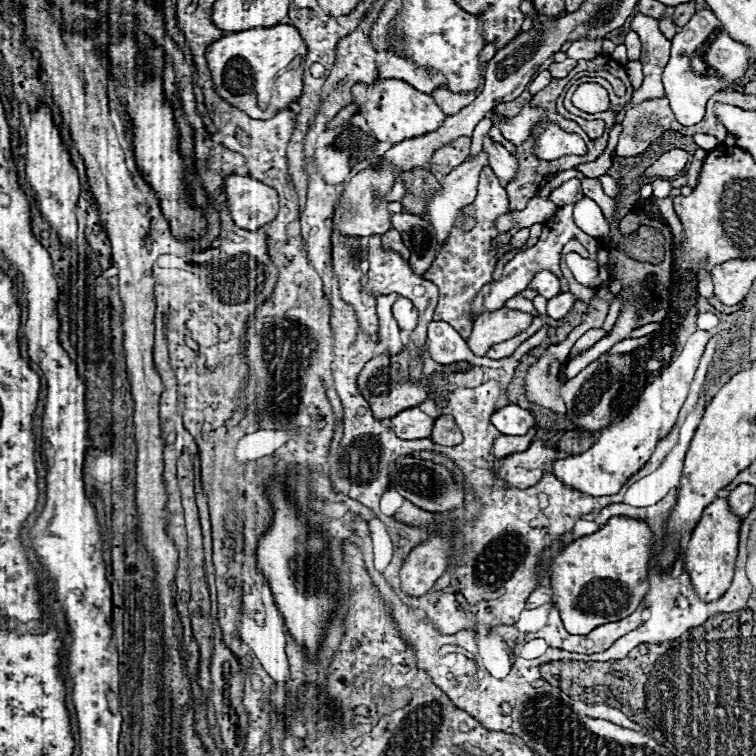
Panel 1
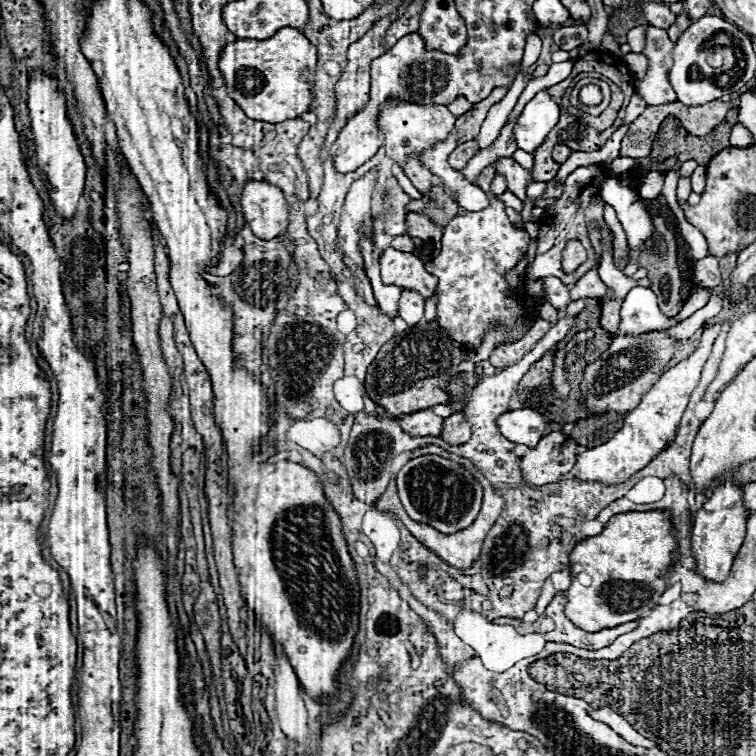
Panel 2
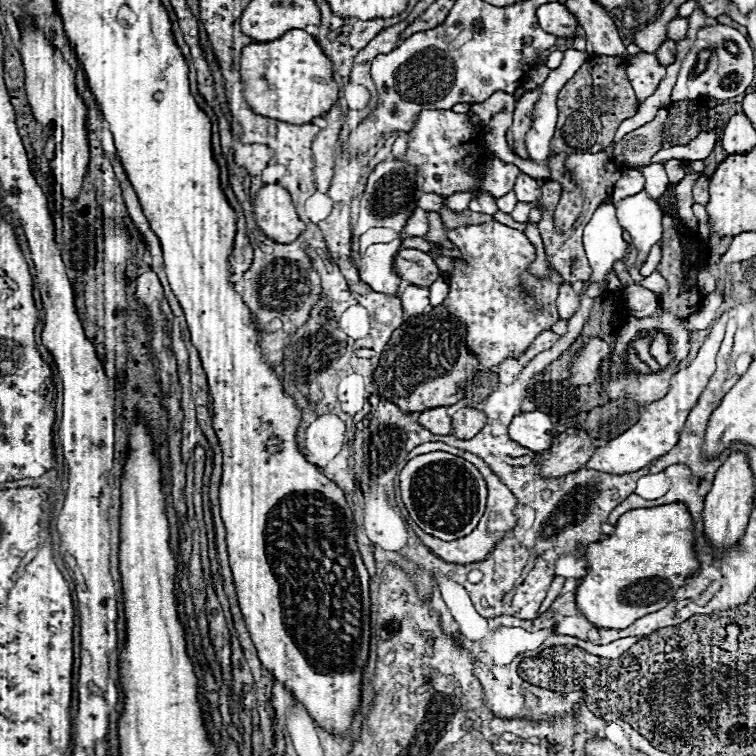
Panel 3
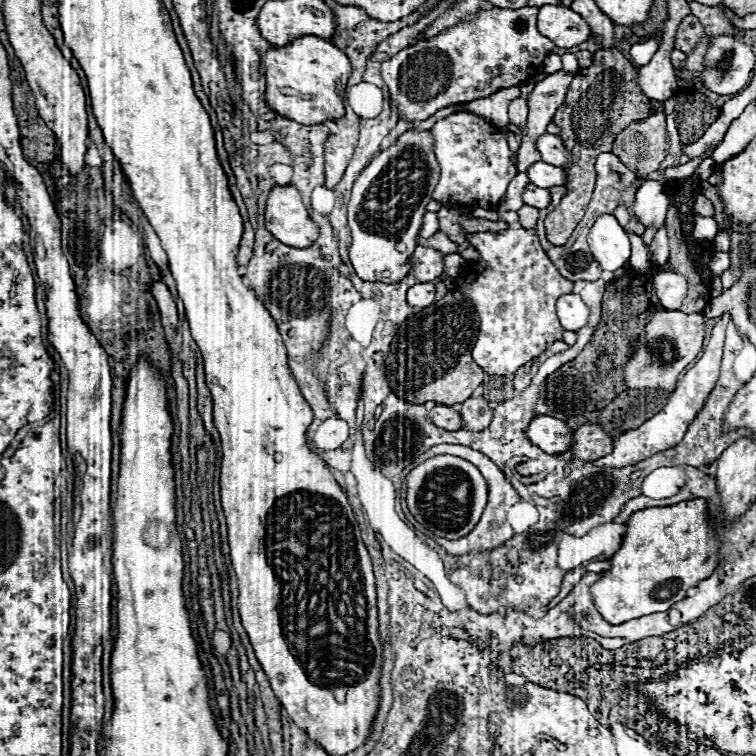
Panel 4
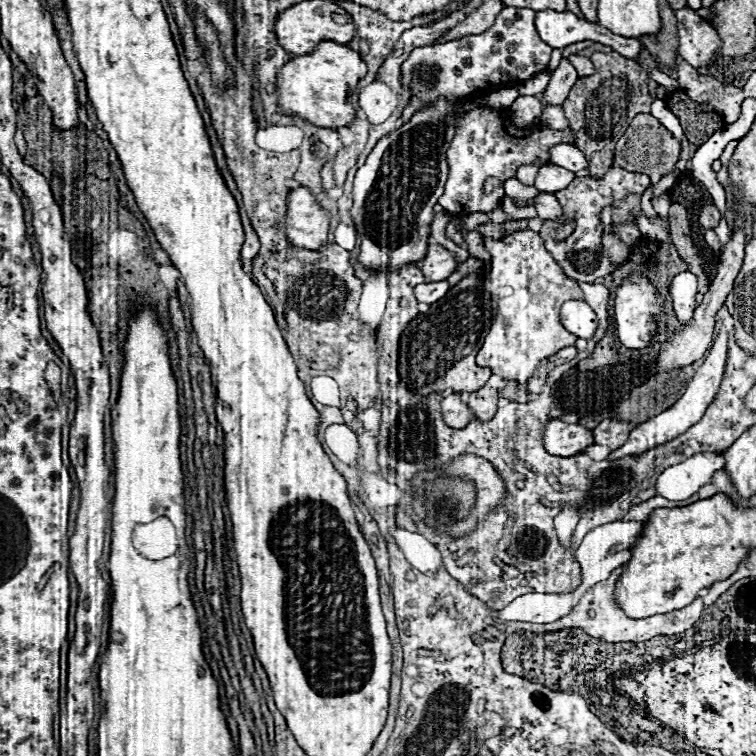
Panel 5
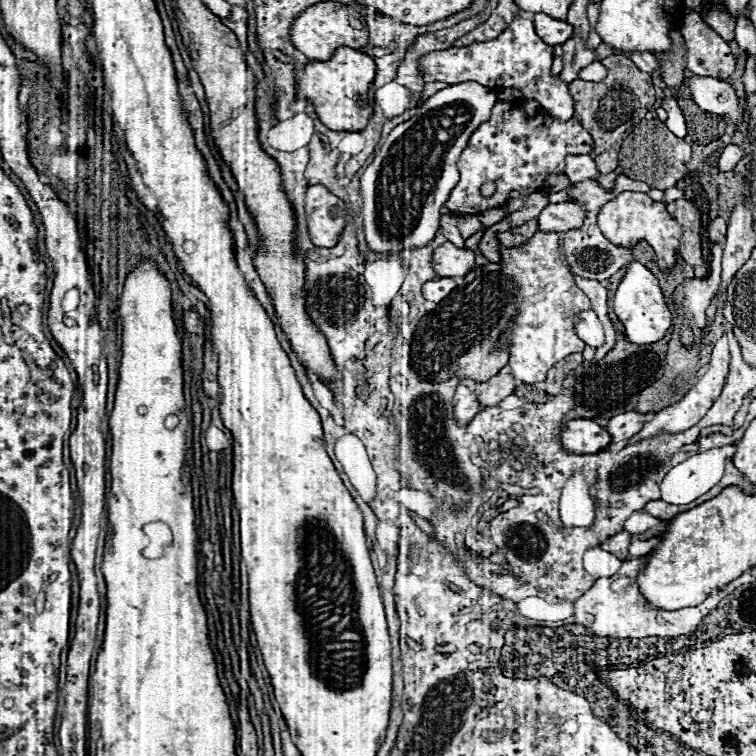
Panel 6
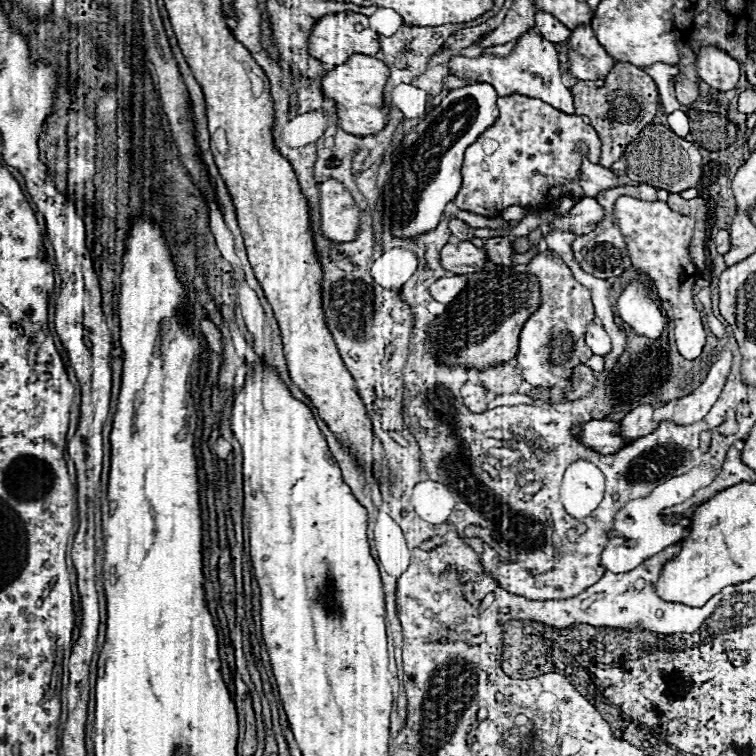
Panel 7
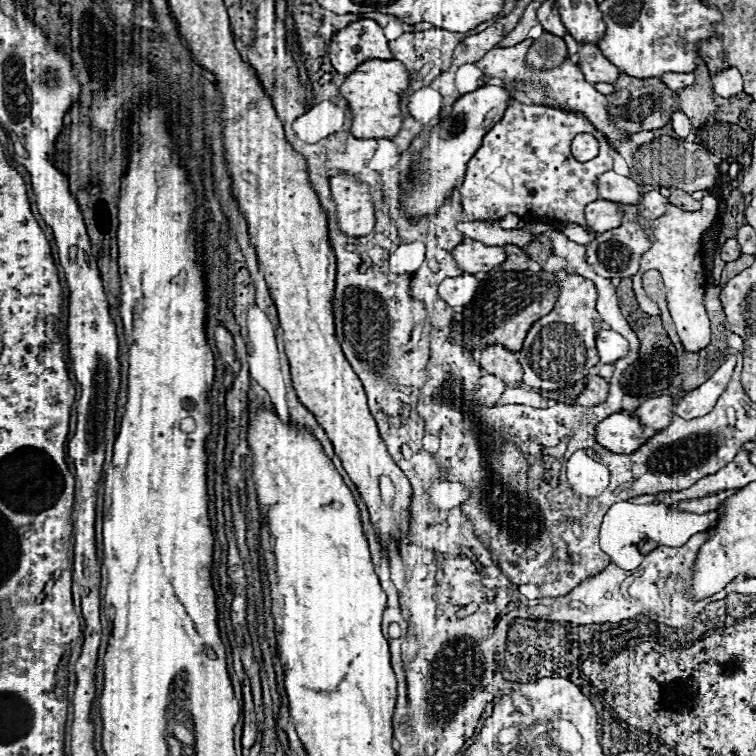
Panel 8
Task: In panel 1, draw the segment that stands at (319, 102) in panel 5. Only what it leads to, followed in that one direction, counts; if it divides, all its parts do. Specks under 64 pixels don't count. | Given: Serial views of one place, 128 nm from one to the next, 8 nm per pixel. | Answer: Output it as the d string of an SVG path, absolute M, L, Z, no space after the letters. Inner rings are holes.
M290 24L234 32L206 50L216 92L254 120L270 120L302 96L302 68L290 68L298 56L306 56L306 44Z

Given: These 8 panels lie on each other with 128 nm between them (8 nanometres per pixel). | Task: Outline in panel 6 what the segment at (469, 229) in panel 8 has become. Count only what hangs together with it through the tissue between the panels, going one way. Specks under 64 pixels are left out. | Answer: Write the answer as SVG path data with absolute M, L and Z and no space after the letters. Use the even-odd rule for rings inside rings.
M442 216L440 218L440 232L448 238L448 242L456 244L458 248L464 246L464 238L460 236L460 230L458 230L458 218L456 216Z

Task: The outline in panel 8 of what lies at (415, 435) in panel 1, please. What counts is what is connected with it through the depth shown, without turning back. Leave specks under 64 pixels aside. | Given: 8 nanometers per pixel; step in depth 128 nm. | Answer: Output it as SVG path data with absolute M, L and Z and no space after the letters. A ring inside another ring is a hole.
M486 374L486 376L482 376L480 382L478 382L476 400L482 402L484 406L494 406L494 404L500 400L500 396L502 396L504 390L506 390L506 384L504 384L498 376Z

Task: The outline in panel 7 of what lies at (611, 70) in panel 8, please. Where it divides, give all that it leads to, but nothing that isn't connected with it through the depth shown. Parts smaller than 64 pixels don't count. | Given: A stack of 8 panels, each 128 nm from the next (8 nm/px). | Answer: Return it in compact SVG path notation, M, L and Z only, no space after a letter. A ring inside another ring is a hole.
M578 26L572 30L568 40L570 44L570 72L578 80L606 80L608 72L612 70L614 58L606 54L606 50L596 40L590 26Z

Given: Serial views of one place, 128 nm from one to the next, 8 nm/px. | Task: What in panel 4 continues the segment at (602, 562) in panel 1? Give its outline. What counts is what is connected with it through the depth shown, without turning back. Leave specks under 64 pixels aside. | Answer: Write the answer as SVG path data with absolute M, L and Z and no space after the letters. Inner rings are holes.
M704 498L680 502L664 508L644 508L626 522L628 532L620 550L610 558L612 566L592 586L592 598L610 624L622 624L654 612L666 612L676 602L684 600L688 588L708 578L718 562L718 536L714 520Z

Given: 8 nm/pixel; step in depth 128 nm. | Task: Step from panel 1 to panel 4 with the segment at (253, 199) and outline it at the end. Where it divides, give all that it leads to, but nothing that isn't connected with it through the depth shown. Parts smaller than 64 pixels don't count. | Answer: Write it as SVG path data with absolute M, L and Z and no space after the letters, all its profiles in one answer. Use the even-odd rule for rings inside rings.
M276 186L270 192L266 228L276 240L294 248L308 248L320 236L318 224L310 218L300 192L292 186Z

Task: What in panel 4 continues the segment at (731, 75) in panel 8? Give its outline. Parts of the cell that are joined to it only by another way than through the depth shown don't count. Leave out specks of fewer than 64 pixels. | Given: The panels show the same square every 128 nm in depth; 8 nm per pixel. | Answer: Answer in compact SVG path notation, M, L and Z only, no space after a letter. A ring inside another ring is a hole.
M686 16L676 32L676 48L680 48L684 54L692 54L696 44L704 36L704 26L696 20L696 16Z

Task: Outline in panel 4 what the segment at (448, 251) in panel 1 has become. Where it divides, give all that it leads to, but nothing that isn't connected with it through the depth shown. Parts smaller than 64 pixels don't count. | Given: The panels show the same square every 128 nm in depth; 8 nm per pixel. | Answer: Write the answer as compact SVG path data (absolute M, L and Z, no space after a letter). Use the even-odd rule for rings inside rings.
M502 230L502 232L476 232L468 234L470 244L480 252L480 260L468 266L482 266L482 268L466 268L470 272L462 272L456 278L458 288L462 288L464 298L468 298L476 312L480 314L480 336L472 348L472 356L480 368L490 376L506 376L512 378L518 368L522 368L528 360L534 360L540 356L552 342L562 340L564 328L560 326L556 318L556 300L562 294L572 292L574 282L560 276L556 266L550 262L546 252L542 250L538 236L534 230Z

